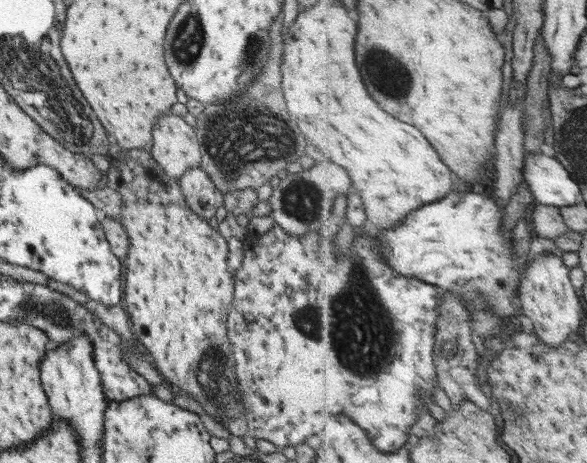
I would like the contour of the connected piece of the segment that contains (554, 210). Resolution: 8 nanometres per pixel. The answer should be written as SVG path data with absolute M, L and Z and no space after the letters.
M537 203L532 212L532 221L534 234L553 241L570 231L560 207Z

